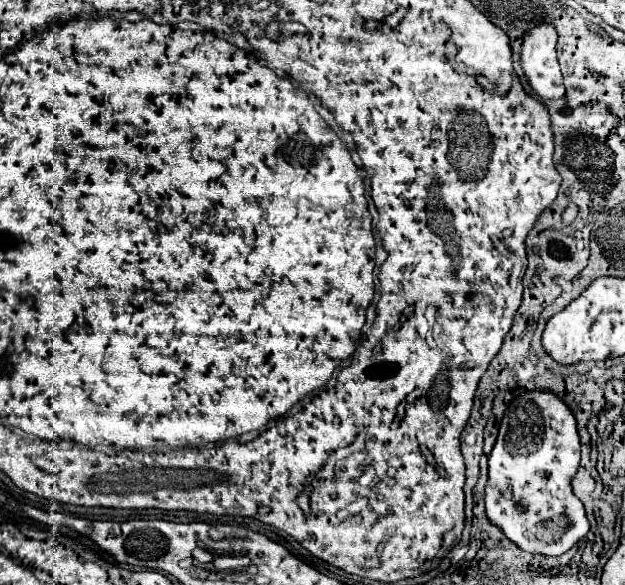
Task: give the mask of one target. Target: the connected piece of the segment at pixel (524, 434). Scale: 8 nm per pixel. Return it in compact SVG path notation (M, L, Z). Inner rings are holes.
M554 393L518 395L500 421L500 433L490 453L484 495L486 517L502 533L524 535L526 553L548 557L564 555L590 529L584 505L572 491L578 465L580 437L568 405ZM560 497L564 499L558 501Z

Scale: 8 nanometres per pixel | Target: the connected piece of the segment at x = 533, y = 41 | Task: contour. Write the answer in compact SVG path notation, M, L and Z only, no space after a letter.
M540 23L524 35L522 67L530 87L542 99L560 99L564 95L562 73L556 61L556 29Z

